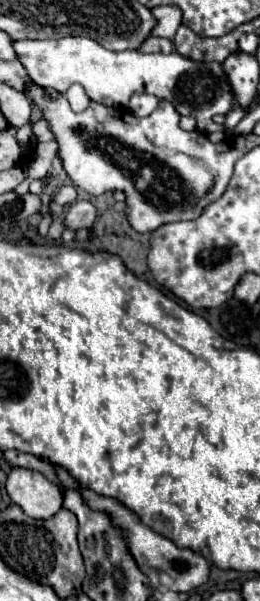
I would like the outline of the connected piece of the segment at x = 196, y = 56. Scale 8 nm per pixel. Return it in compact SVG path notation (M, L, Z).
M181 26L175 36L175 50L195 62L223 62L229 54L237 52L237 28L219 38L203 38Z

